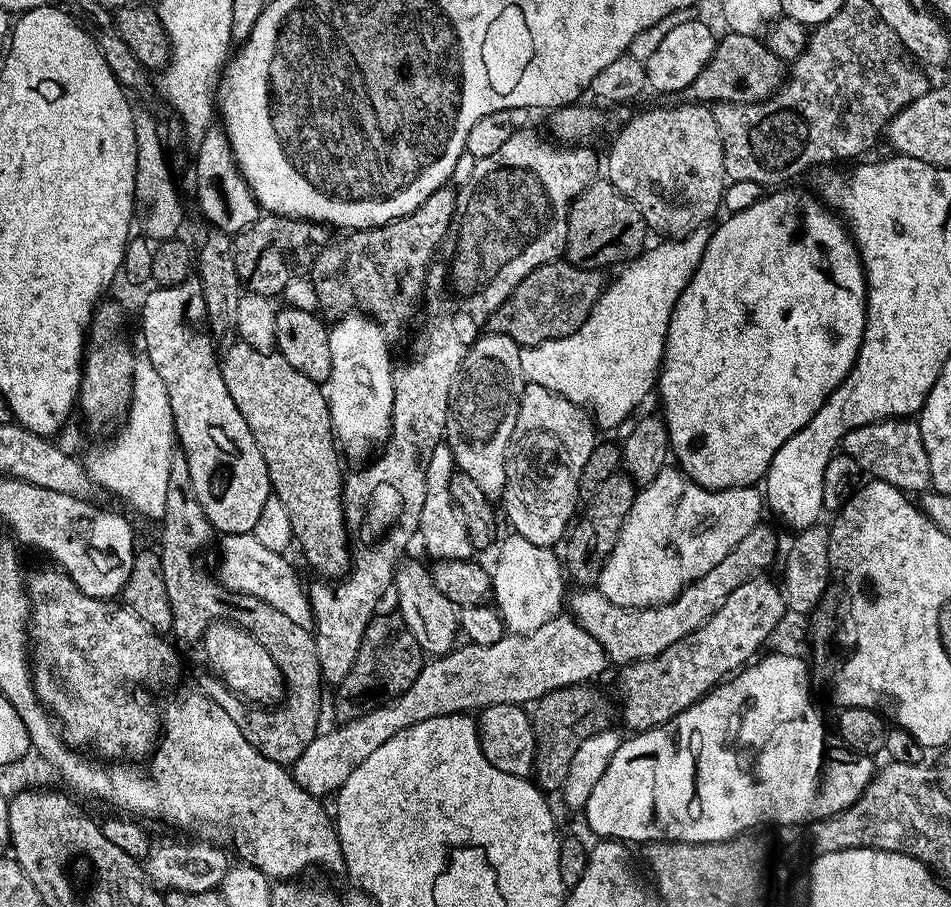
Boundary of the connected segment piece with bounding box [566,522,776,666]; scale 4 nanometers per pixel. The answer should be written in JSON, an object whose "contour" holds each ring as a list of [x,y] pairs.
{"contour":[[[757,524],[734,550],[730,550],[730,554],[726,554],[726,558],[722,558],[722,562],[718,562],[718,566],[714,566],[714,570],[702,574],[700,580],[688,585],[676,599],[666,604],[658,604],[655,608],[623,608],[607,600],[595,587],[577,587],[576,593],[567,597],[567,607],[572,607],[571,615],[600,643],[611,663],[613,660],[616,666],[623,666],[633,664],[635,660],[649,660],[718,614],[722,602],[726,602],[742,582],[757,580],[769,571],[767,568],[776,560],[776,532],[766,524]]]}

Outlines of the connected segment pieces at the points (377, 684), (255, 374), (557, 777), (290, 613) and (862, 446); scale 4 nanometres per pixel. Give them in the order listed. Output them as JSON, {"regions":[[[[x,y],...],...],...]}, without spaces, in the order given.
{"regions":[[[[392,614],[392,616],[374,615],[365,628],[365,634],[361,639],[361,648],[357,652],[357,657],[354,658],[354,664],[350,666],[349,673],[346,674],[346,678],[341,680],[340,684],[335,685],[337,721],[343,722],[358,718],[362,714],[374,710],[385,700],[392,700],[400,692],[410,690],[410,682],[414,682],[414,678],[418,678],[425,663],[426,653],[424,649],[418,646],[414,634],[410,634],[406,622],[399,614]]],[[[243,342],[235,343],[236,344],[230,345],[225,352],[223,349],[222,355],[219,357],[222,378],[230,390],[230,398],[234,398],[234,406],[238,406],[238,414],[242,414],[242,418],[246,418],[246,426],[250,426],[250,434],[254,434],[254,442],[258,442],[258,450],[262,450],[262,458],[268,467],[268,480],[272,484],[272,492],[280,499],[282,506],[286,506],[286,514],[290,514],[293,541],[298,545],[298,548],[300,544],[301,550],[304,551],[305,558],[308,559],[309,566],[317,572],[317,577],[343,577],[345,573],[349,571],[353,553],[350,551],[350,542],[348,546],[348,528],[344,525],[344,504],[340,501],[340,488],[342,492],[342,472],[340,476],[339,460],[342,460],[342,456],[338,451],[336,434],[332,430],[332,419],[330,418],[328,398],[325,389],[321,387],[317,381],[306,378],[306,374],[302,374],[302,370],[294,370],[294,366],[290,366],[290,362],[286,362],[286,358],[282,358],[279,352],[275,350],[263,352],[262,350],[254,350]]],[[[589,682],[559,688],[535,701],[531,709],[530,715],[536,735],[534,780],[545,793],[559,793],[563,789],[566,774],[570,774],[570,762],[574,759],[578,746],[582,746],[582,742],[590,738],[590,734],[598,734],[613,723],[613,697],[611,700],[602,689],[595,688],[596,686]]],[[[251,532],[228,534],[220,544],[220,572],[218,579],[224,587],[232,592],[245,592],[270,606],[274,610],[282,610],[286,618],[298,622],[298,626],[306,629],[313,627],[311,602],[308,600],[308,588],[300,581],[296,568],[287,559],[287,555],[269,550],[262,546],[258,538]]],[[[915,419],[879,420],[850,430],[850,434],[843,438],[842,452],[858,462],[861,473],[867,474],[871,479],[886,482],[905,494],[923,494],[932,488],[930,458],[926,458],[926,446]]]]}

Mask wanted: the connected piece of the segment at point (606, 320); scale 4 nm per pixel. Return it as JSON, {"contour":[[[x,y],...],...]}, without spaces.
{"contour":[[[705,226],[694,230],[689,236],[668,238],[660,242],[664,244],[653,243],[645,247],[635,260],[629,260],[617,271],[620,273],[617,274],[616,281],[613,284],[611,281],[601,291],[599,302],[593,306],[586,322],[582,322],[578,330],[574,330],[574,334],[566,338],[547,340],[533,348],[521,347],[520,357],[525,381],[546,386],[546,390],[556,392],[562,398],[579,404],[581,408],[587,408],[601,429],[619,429],[620,425],[629,419],[628,415],[651,392],[653,395],[657,387],[672,311],[682,290],[686,290],[694,270],[698,270],[698,262],[702,262],[702,254],[706,254],[706,246],[712,233],[713,229]]]}

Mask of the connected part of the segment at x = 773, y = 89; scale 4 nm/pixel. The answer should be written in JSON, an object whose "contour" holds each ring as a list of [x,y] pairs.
{"contour":[[[725,31],[716,41],[713,56],[694,82],[682,92],[683,99],[698,104],[753,104],[774,95],[786,79],[785,61],[771,53],[763,39]]]}

